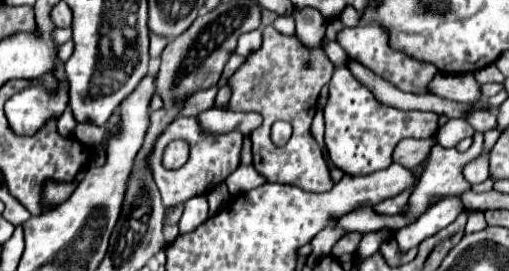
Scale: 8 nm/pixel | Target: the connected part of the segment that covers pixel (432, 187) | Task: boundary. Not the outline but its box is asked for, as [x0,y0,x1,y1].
[407,133,483,219]

